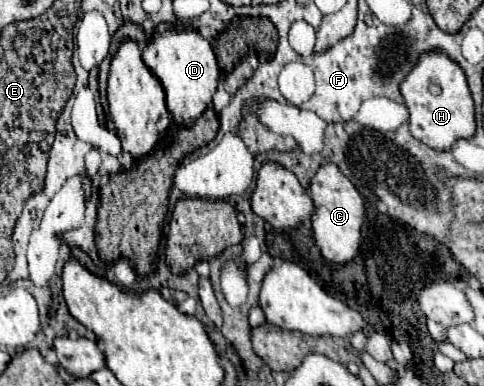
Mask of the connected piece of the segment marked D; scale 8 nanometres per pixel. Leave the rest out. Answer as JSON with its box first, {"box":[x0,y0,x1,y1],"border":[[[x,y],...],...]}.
{"box":[142,29,220,127],"border":[[[168,29],[160,35],[154,35],[154,39],[142,51],[142,61],[162,83],[166,93],[166,107],[176,125],[190,127],[212,105],[220,69],[210,43],[198,31]]]}

